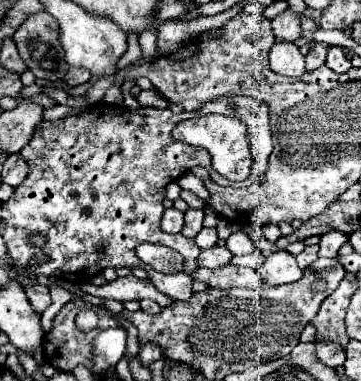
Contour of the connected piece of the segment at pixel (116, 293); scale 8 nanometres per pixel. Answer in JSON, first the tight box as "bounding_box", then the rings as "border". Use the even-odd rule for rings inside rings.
{"bounding_box":[79,274,171,306],"border":[[[133,274],[125,276],[125,278],[117,278],[105,286],[93,286],[91,282],[89,284],[83,284],[79,286],[83,292],[87,294],[93,294],[93,296],[99,296],[99,298],[111,298],[111,300],[119,300],[119,302],[125,302],[125,300],[143,300],[143,298],[149,298],[149,300],[155,300],[159,306],[167,306],[171,304],[171,300],[167,296],[163,296],[151,280],[141,280]]]}

